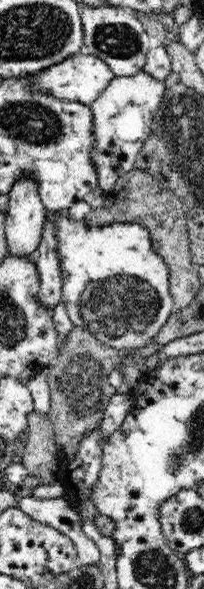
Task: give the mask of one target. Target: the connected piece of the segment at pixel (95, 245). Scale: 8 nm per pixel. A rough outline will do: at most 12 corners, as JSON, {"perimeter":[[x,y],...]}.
{"perimeter":[[56,214],[72,326],[112,349],[154,343],[174,308],[136,222]]}

